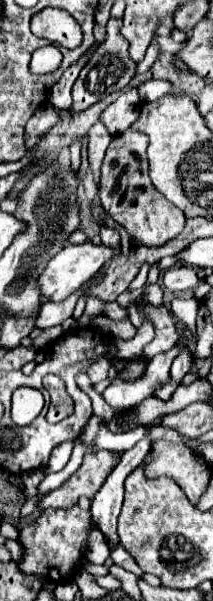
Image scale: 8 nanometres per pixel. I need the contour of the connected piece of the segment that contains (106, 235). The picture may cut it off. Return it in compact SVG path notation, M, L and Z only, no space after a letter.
M101 226L101 242L105 244L105 246L109 246L109 248L113 248L115 250L115 258L119 258L121 256L121 246L119 246L119 234L115 232L115 230L111 230L111 228L107 228L107 226Z

